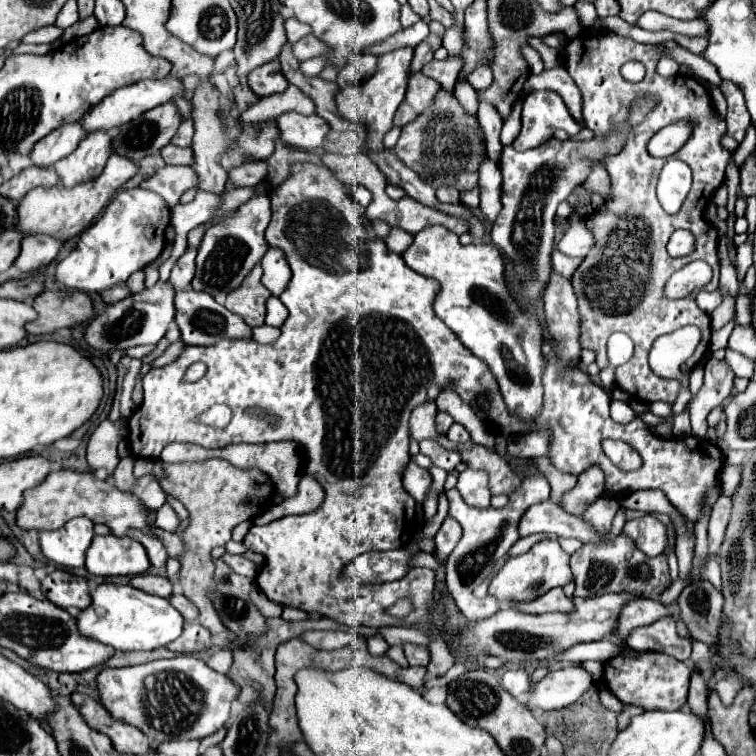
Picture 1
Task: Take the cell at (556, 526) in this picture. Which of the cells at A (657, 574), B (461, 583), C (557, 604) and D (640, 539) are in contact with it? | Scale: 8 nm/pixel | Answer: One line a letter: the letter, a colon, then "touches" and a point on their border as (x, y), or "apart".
A: touches (590, 542)
B: touches (524, 514)
C: apart
D: apart

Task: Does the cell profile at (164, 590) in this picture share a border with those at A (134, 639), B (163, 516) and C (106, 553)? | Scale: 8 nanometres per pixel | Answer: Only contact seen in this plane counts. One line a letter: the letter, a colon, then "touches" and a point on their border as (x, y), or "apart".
A: touches (147, 592)
B: apart
C: touches (139, 574)

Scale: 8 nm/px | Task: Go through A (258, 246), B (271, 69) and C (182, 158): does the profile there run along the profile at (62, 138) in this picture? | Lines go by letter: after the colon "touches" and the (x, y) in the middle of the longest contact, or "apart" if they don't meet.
A: apart
B: apart
C: apart

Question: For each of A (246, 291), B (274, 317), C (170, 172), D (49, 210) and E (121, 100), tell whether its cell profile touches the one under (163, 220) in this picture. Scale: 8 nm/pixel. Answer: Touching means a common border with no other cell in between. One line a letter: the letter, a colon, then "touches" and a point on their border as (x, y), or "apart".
A: apart
B: apart
C: touches (157, 194)
D: touches (101, 212)
E: apart

